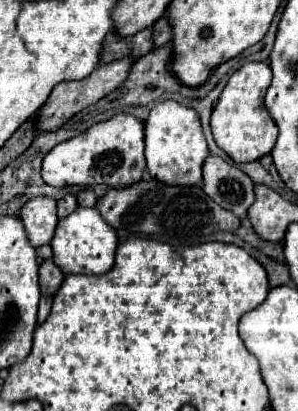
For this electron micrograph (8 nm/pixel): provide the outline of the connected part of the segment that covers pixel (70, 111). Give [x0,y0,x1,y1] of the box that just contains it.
[39,56,133,130]

